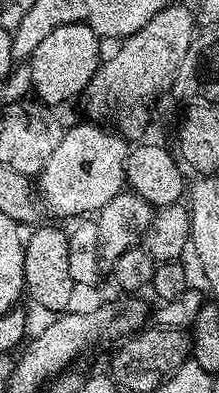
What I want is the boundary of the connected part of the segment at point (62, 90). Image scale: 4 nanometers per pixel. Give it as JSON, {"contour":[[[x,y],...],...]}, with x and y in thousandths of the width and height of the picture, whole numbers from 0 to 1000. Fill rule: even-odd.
{"contour":[[[297,59],[237,74],[237,84],[219,84],[183,115],[164,115],[155,142],[128,155],[137,211],[160,232],[151,239],[215,267],[301,262],[352,242],[361,249],[447,173],[447,109],[457,92],[393,59]]]}

